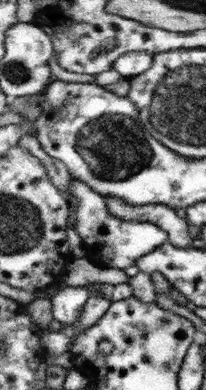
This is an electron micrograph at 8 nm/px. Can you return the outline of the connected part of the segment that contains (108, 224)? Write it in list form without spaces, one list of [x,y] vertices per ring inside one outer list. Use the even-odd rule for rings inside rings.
[[[71,176],[68,189],[76,203],[75,230],[83,241],[85,256],[102,269],[128,268],[135,266],[140,258],[151,254],[168,241],[168,232],[161,230],[155,223],[126,221],[114,217],[108,210],[104,195],[98,194],[88,184]]]

